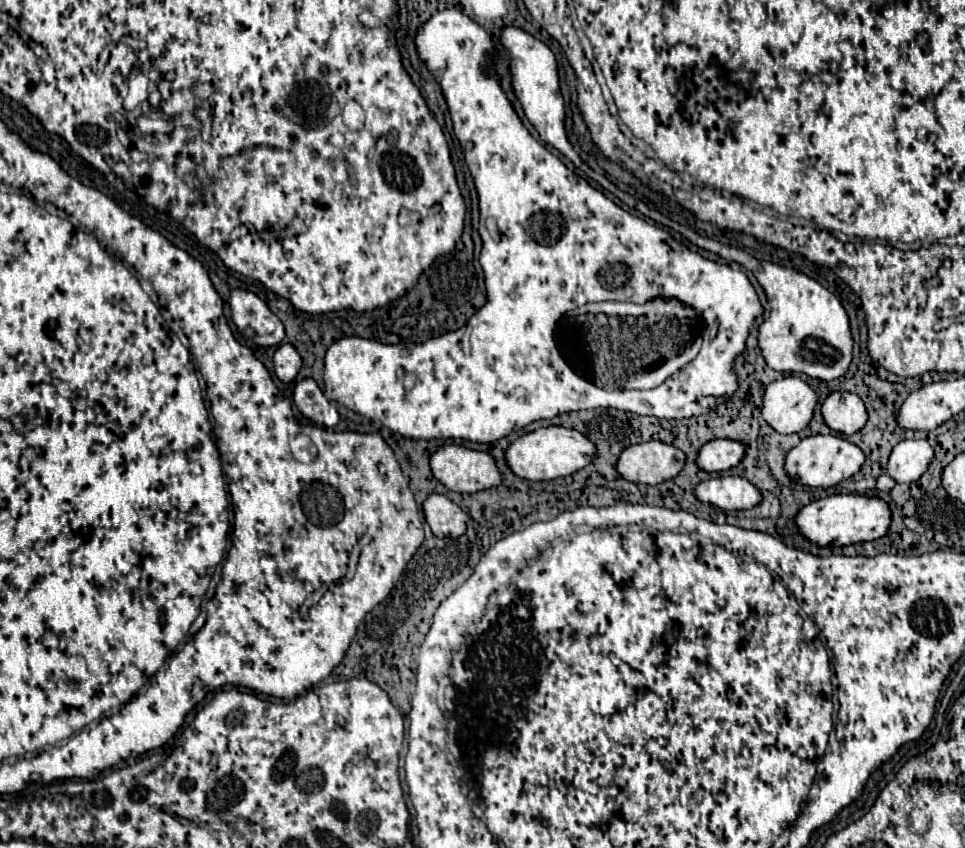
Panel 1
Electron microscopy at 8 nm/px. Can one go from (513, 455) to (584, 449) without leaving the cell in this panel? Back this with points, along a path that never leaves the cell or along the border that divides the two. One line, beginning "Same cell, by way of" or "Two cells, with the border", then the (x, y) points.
Same cell, by way of (513, 450), (546, 448)

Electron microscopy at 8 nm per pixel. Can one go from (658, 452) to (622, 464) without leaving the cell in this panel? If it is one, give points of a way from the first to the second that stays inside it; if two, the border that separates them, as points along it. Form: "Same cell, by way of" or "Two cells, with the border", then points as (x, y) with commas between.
Same cell, by way of (643, 465)

